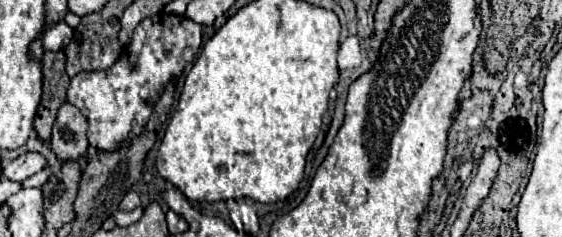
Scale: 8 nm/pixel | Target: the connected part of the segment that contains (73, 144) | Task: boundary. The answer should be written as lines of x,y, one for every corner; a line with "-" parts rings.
65,102
53,124
51,150
61,162
79,162
85,158
89,142
87,142
87,120
85,116
69,102

